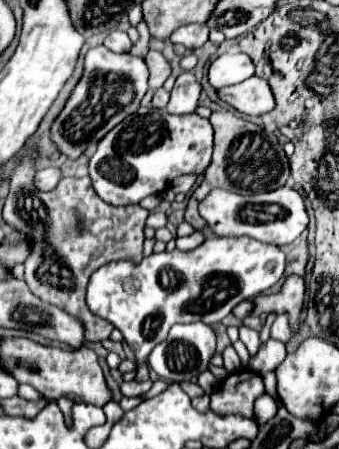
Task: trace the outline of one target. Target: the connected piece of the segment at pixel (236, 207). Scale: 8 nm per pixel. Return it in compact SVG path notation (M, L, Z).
M287 186L251 196L241 196L217 188L203 198L203 202L199 204L199 212L217 236L249 236L273 246L291 244L309 226L309 214L303 196Z

